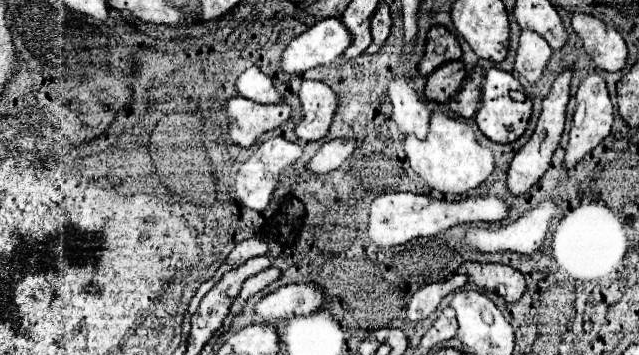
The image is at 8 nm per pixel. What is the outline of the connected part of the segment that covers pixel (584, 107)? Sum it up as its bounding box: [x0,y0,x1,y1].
[565,72,613,168]

